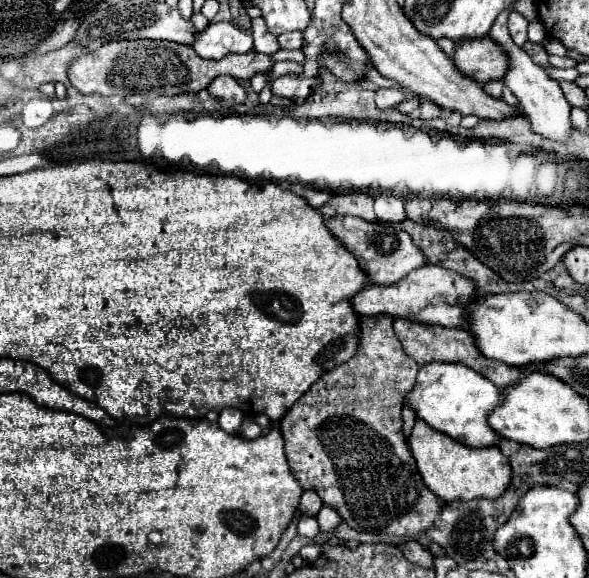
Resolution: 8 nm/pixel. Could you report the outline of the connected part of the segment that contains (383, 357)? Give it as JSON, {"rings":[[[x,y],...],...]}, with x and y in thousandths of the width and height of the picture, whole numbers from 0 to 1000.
{"rings":[[[642,545],[642,548],[615,548],[611,552],[611,593],[608,593],[608,607],[604,614],[587,625],[584,631],[574,631],[567,635],[564,642],[557,645],[547,645],[543,656],[486,711],[482,725],[475,725],[475,746],[479,746],[479,756],[482,756],[482,773],[486,773],[486,794],[489,794],[489,804],[496,811],[496,822],[503,825],[503,832],[513,839],[513,846],[537,846],[543,863],[560,874],[564,881],[574,884],[574,891],[581,894],[581,901],[587,901],[598,915],[608,915],[608,919],[628,919],[628,922],[655,922],[655,926],[676,926],[676,929],[706,929],[713,919],[723,919],[727,912],[733,912],[733,905],[747,894],[747,884],[750,884],[750,867],[733,853],[727,849],[727,843],[720,839],[720,832],[713,829],[713,818],[706,815],[706,798],[699,794],[696,780],[693,780],[693,770],[689,770],[689,760],[679,746],[683,739],[683,687],[689,687],[689,680],[703,670],[703,656],[706,656],[706,645],[710,645],[710,628],[703,621],[696,621],[693,614],[686,614],[683,600],[679,600],[679,590],[672,587],[669,573],[666,573],[666,548],[652,548],[652,545]]]}

